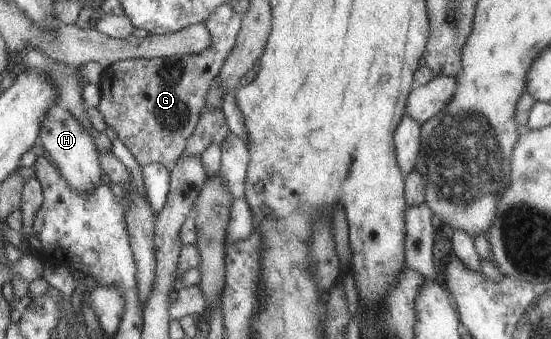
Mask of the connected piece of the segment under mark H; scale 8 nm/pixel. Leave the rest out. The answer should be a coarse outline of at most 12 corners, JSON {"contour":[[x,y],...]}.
{"contour":[[50,107],[39,143],[75,191],[98,186],[90,134],[73,113]]}

